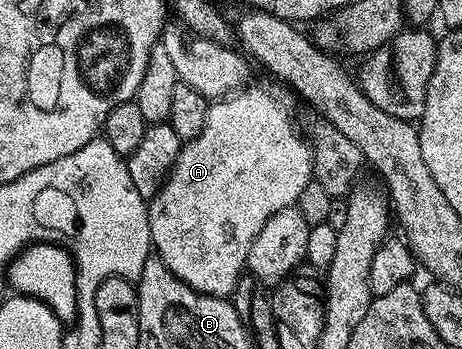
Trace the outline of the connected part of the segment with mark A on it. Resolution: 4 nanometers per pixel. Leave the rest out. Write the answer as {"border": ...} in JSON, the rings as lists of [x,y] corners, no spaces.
{"border":[[[252,84],[242,86],[236,92],[214,99],[210,103],[207,110],[207,122],[203,122],[203,130],[195,139],[182,143],[181,153],[175,158],[175,166],[169,171],[169,177],[161,184],[161,188],[153,195],[153,199],[148,201],[149,229],[153,239],[152,251],[156,259],[165,263],[167,270],[171,270],[171,274],[175,274],[175,278],[179,278],[187,286],[212,296],[232,297],[233,291],[237,288],[237,279],[246,271],[249,251],[259,230],[263,230],[266,222],[279,210],[294,207],[299,194],[303,194],[303,186],[307,186],[314,179],[313,149],[310,148],[310,141],[306,137],[304,140],[299,133],[293,132],[293,104],[283,92],[285,90],[282,87],[272,88],[269,84]]]}

